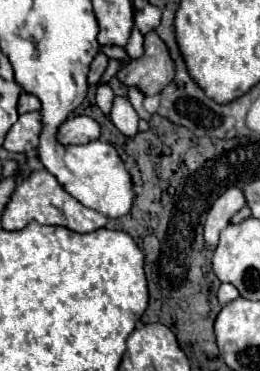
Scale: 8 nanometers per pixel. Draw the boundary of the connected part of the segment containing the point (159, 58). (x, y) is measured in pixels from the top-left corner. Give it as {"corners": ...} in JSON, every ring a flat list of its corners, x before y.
{"corners":[[155,31,147,33,145,55,121,67,117,77,123,85,139,87,145,95,161,93,175,77,175,63,171,59,169,47]]}

